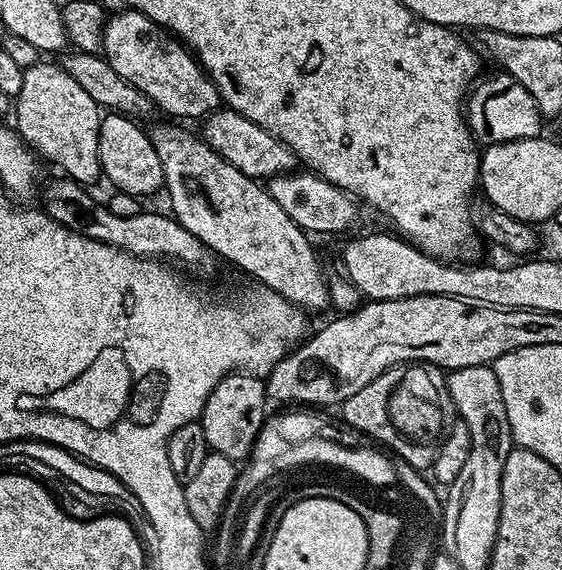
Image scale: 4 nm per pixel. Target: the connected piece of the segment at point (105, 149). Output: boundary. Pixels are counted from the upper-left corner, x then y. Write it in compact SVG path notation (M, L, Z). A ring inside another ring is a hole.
M108 113L100 118L100 172L116 189L129 193L132 197L148 197L151 193L164 189L164 172L158 159L158 151L154 151L152 141L147 132L139 129L137 122L131 117L123 117L121 113Z

